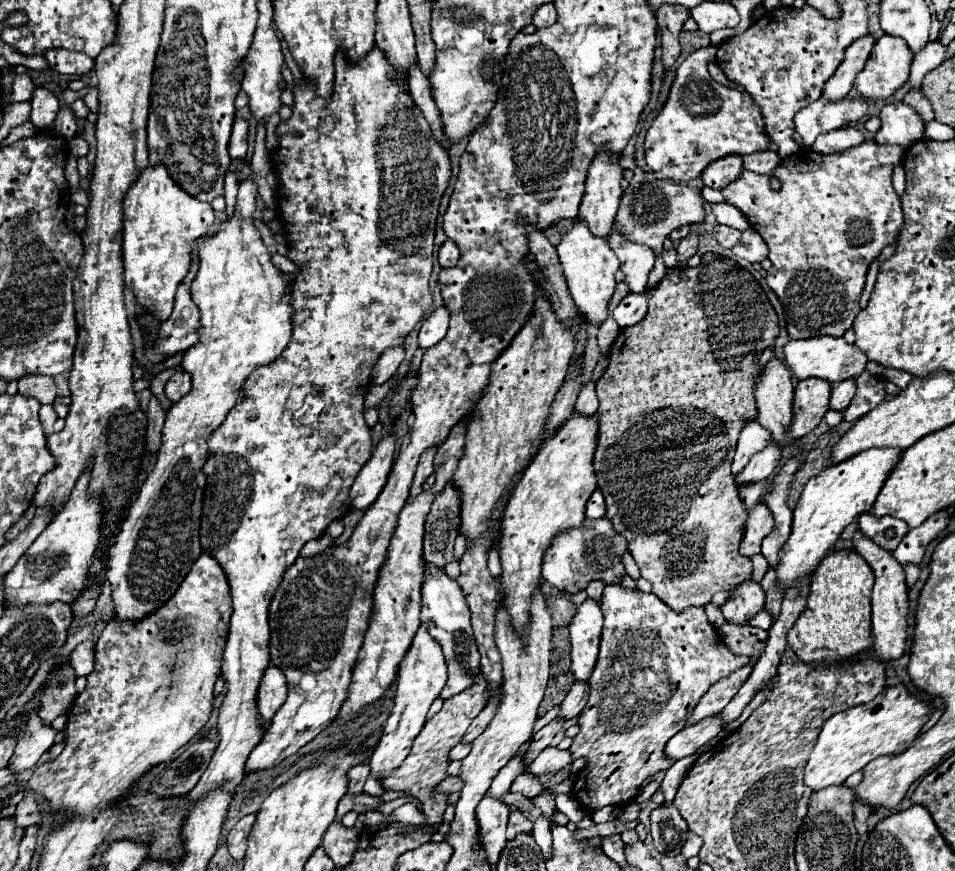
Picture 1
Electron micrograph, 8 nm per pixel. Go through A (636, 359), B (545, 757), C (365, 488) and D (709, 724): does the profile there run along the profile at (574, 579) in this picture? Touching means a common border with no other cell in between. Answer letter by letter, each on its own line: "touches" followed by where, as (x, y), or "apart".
A: touches (618, 531)
B: apart
C: apart
D: apart

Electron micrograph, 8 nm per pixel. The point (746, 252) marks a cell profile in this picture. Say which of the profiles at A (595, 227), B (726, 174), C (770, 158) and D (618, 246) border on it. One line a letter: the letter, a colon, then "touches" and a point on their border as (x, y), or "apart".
A: apart
B: apart
C: apart
D: apart

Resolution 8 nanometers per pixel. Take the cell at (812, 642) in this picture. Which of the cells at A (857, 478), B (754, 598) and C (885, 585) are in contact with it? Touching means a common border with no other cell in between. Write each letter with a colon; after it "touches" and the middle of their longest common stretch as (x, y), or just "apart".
A: touches (819, 563)
B: apart
C: touches (870, 595)

